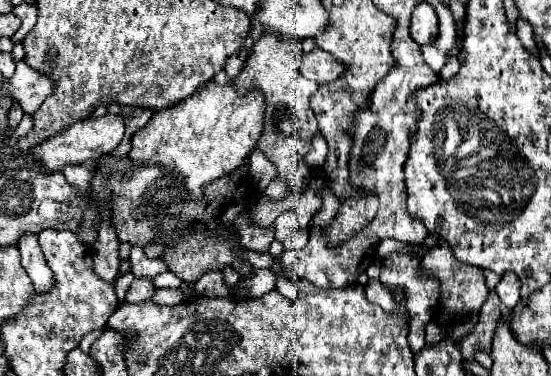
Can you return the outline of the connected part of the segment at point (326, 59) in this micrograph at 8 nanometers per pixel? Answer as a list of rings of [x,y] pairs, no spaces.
[[[314,48],[310,54],[302,56],[302,76],[316,82],[316,84],[328,84],[332,80],[336,80],[340,76],[340,72],[344,70],[334,58],[332,54]]]

